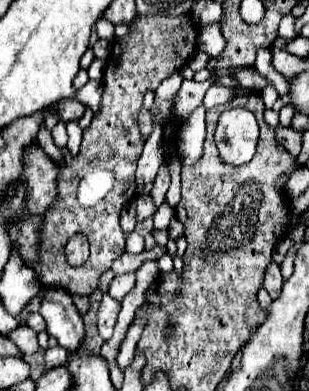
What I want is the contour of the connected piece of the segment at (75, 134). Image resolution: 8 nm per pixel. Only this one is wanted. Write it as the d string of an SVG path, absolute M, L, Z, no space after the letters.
M77 121L67 123L67 133L69 133L69 143L67 143L67 147L69 147L71 155L77 155L77 153L79 153L79 145L81 145L81 135L83 135L79 123L77 123Z

